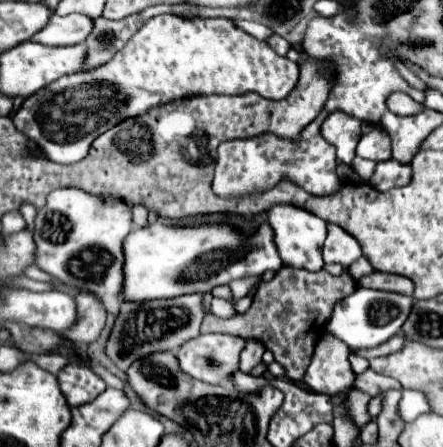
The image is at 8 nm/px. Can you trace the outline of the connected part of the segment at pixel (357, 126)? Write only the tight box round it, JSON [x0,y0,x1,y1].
[321,111,361,165]

